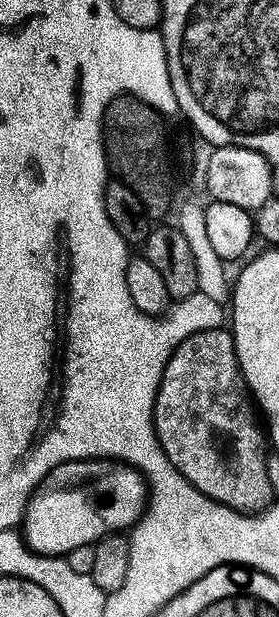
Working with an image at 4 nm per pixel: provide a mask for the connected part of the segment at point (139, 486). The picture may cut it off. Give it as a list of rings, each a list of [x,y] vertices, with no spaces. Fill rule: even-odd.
[[[117,460],[65,462],[34,490],[20,533],[37,554],[65,556],[72,548],[93,546],[104,536],[133,527],[148,501],[148,483],[140,471]],[[126,526],[126,527],[125,527]]]

